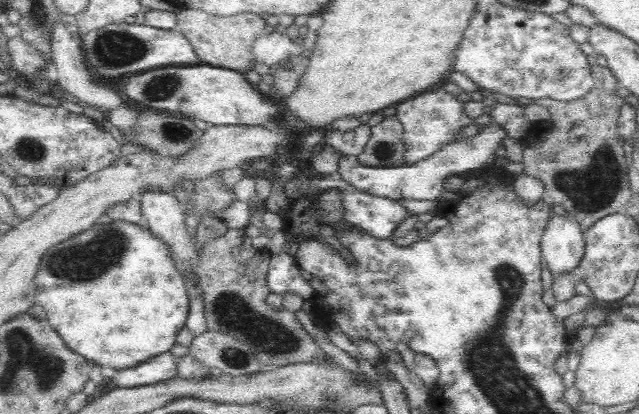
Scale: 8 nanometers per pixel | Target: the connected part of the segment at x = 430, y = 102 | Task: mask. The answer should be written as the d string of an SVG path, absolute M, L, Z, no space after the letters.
M437 87L397 105L396 116L404 126L402 164L412 166L440 150L444 144L457 140L456 133L471 124L462 104L454 95Z

